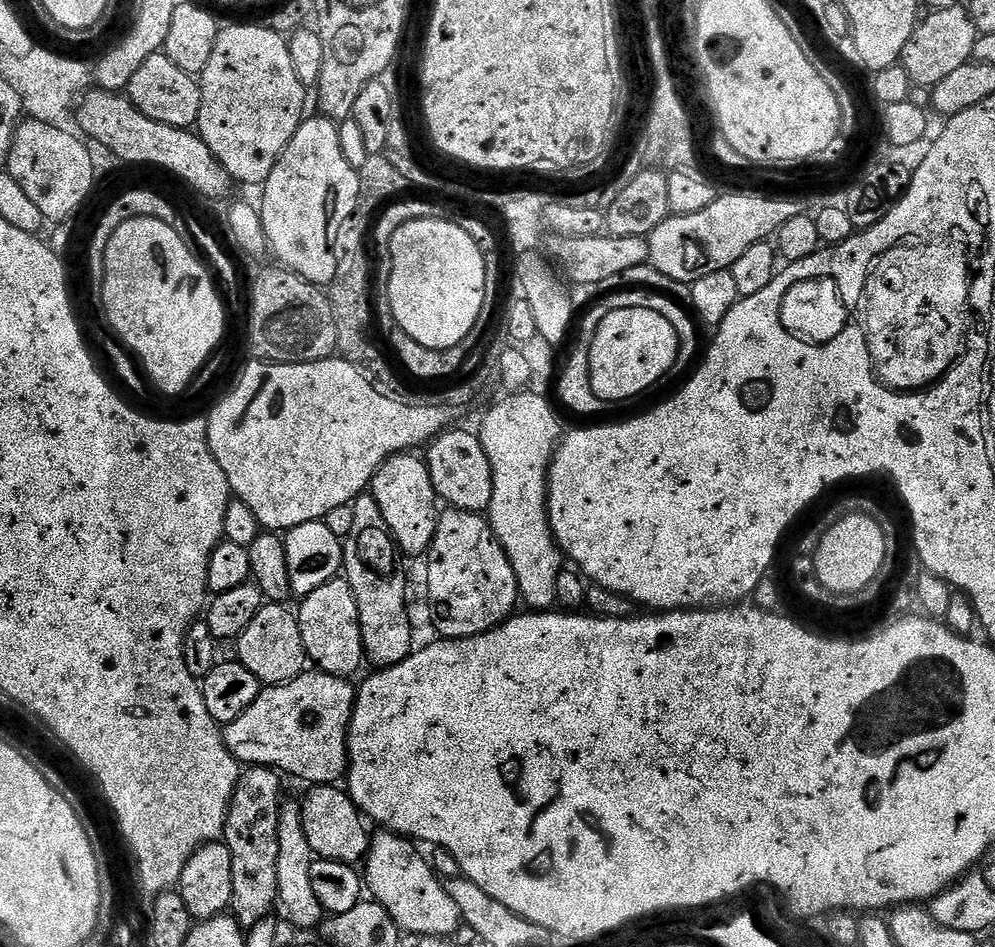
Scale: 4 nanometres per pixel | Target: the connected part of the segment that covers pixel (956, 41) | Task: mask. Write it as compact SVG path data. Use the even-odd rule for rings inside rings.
M959 6L950 9L938 9L929 11L928 17L921 19L912 31L910 42L900 55L900 63L904 65L906 74L910 74L913 85L930 90L942 78L947 78L958 66L969 63L972 60L974 42L978 35L972 16L967 7Z

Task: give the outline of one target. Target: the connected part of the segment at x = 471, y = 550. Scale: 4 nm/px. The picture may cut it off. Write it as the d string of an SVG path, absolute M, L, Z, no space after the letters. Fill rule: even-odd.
M448 508L439 513L440 521L426 553L428 596L433 600L432 620L441 637L461 640L486 634L503 624L517 611L520 600L514 566L483 515Z

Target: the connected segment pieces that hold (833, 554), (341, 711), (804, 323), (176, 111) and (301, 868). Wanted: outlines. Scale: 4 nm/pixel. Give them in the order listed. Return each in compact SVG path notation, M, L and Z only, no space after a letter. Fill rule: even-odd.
M857 514L842 518L837 525L823 533L814 557L815 576L828 590L837 594L854 594L870 585L889 559L890 550L886 546L886 534L882 534L882 526L878 526L873 516Z
M306 670L289 684L265 687L260 696L234 722L223 725L224 741L236 760L244 766L271 768L277 773L297 776L308 786L336 786L348 771L348 727L352 721L352 705L356 703L357 689L353 681L343 676L331 676L319 670Z
M816 272L816 276L804 276L804 280L796 280L796 284L784 288L780 308L776 308L776 320L780 320L780 332L792 336L796 344L804 344L804 348L812 348L812 352L824 352L824 348L832 348L832 344L848 332L848 324L852 324L852 308L858 306L859 301L852 300L852 304L848 304L840 280L828 276L828 272ZM820 293L823 296L821 300Z
M163 50L150 54L134 78L130 78L126 89L128 101L139 112L146 114L154 122L162 122L162 126L173 128L191 129L200 119L200 107L202 106L202 94L200 93L200 81L197 77L186 74Z
M285 799L280 805L278 822L278 894L279 903L288 911L287 923L297 930L314 929L325 919L326 913L318 894L314 894L314 885L310 883L310 866L314 859L310 842L306 840L306 830L302 828L301 801Z

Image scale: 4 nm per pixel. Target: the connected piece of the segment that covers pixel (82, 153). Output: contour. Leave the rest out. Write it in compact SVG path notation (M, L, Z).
M31 118L21 120L16 128L6 171L38 205L38 210L42 210L45 221L53 225L59 226L69 220L84 201L88 187L98 182L98 165L92 161L92 152L87 146L75 131L58 130Z

